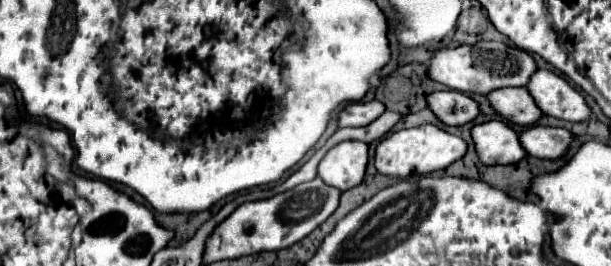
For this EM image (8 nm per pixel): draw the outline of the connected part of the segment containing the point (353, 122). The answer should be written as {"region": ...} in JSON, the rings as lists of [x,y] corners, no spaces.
{"region":[[[380,101],[370,103],[350,103],[338,113],[338,127],[366,127],[384,113]]]}

